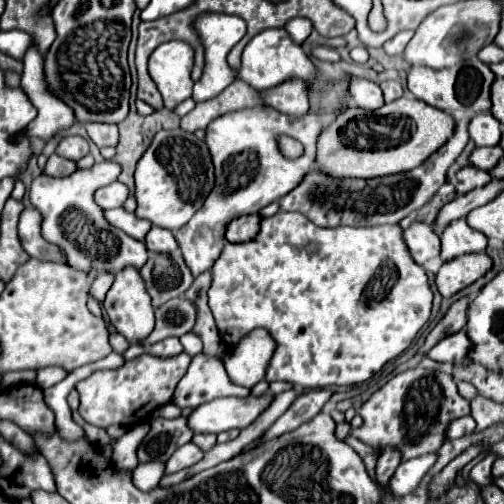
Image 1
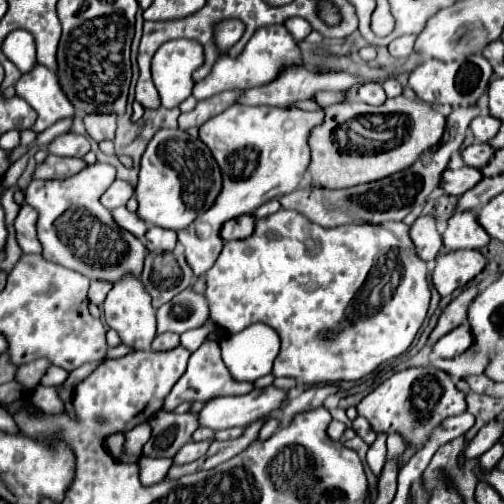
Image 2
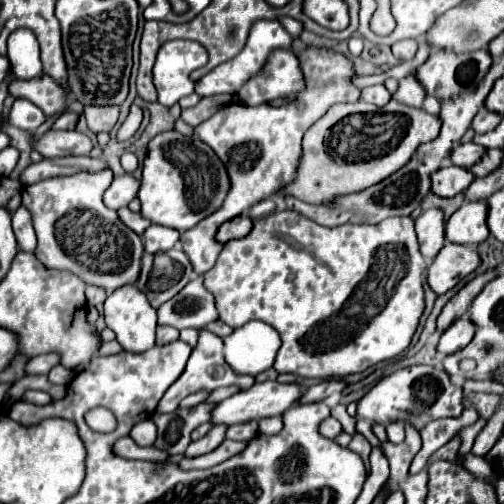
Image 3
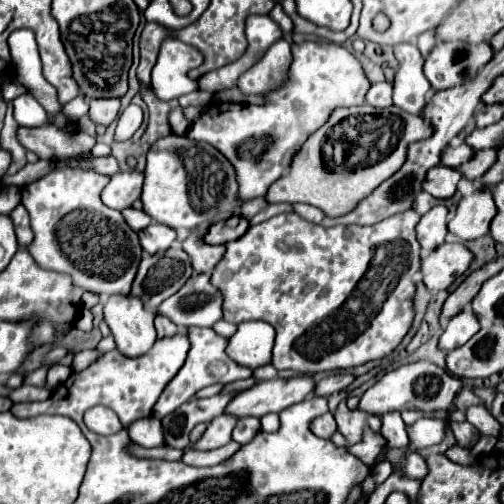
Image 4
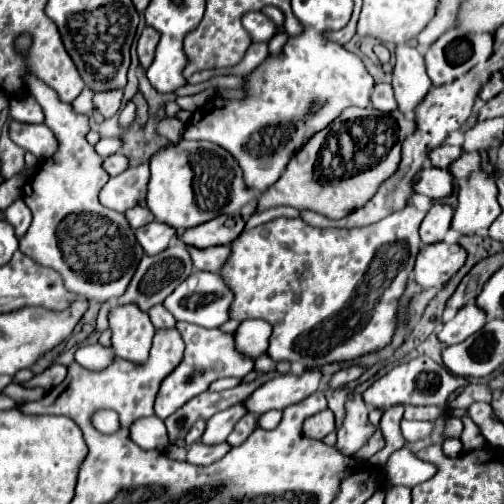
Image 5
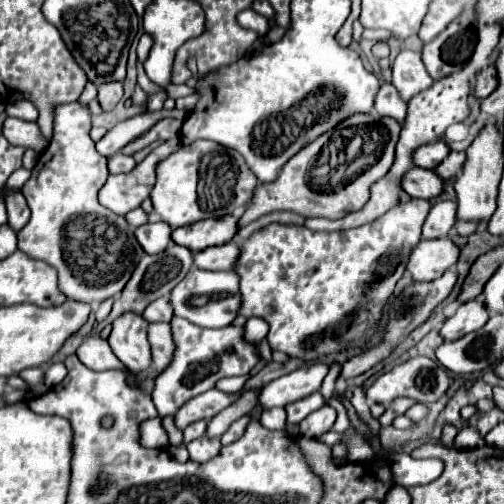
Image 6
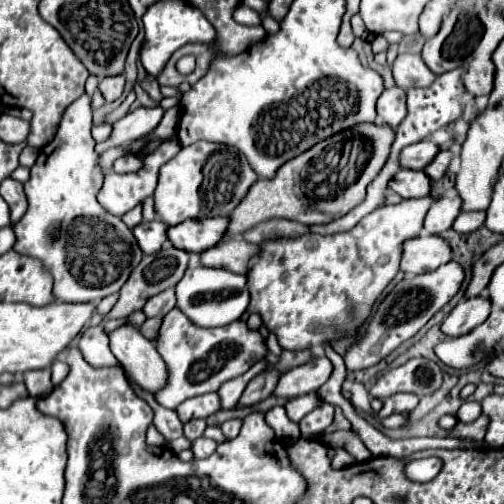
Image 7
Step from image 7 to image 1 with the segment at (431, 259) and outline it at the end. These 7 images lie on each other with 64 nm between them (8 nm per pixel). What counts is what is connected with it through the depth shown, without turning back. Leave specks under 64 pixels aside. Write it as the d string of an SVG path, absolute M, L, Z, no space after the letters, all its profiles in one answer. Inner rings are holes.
M466 254L458 256L446 264L442 264L440 272L436 274L438 292L444 298L454 296L456 292L464 290L466 286L474 284L492 268L492 258L488 254Z

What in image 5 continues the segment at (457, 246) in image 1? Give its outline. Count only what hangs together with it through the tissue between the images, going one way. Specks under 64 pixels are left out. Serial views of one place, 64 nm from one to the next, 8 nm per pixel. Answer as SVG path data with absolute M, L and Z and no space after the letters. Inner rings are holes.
M490 164L468 178L468 184L458 190L458 206L454 210L452 228L462 236L474 236L480 230L488 230L500 214L496 202L496 178Z

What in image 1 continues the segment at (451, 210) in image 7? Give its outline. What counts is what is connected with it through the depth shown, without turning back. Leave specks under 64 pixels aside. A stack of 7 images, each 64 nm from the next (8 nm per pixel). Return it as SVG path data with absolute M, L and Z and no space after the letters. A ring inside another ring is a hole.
M414 222L408 230L402 232L402 238L416 264L424 264L426 260L440 254L440 240L430 224Z

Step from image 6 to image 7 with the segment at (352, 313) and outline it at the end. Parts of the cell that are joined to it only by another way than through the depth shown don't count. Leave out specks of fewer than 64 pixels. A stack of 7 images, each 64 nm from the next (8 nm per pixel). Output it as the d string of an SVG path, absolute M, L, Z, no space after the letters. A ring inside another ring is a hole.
M410 198L400 204L390 204L378 208L370 216L366 216L360 224L356 224L348 232L320 236L306 232L296 238L270 238L258 244L258 256L254 256L254 264L246 274L250 304L246 312L256 312L264 320L266 328L278 338L282 350L316 350L324 348L324 344L332 344L346 336L356 338L364 324L372 318L374 302L380 298L382 290L394 280L400 272L400 256L404 240L412 240L422 234L422 224L428 208L434 198Z

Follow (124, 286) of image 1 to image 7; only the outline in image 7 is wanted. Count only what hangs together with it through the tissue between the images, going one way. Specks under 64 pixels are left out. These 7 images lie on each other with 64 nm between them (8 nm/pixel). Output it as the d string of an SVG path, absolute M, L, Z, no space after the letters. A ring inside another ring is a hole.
M122 324L110 332L110 350L130 378L150 394L166 384L166 364L154 344L142 336L138 326Z

